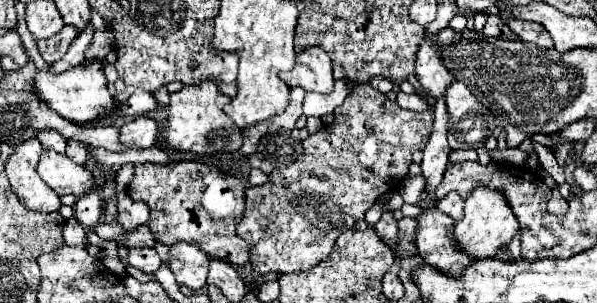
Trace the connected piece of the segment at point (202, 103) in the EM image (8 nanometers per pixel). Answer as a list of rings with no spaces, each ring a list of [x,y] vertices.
[[[204,79],[196,85],[184,85],[178,93],[170,95],[168,105],[168,131],[166,143],[176,151],[192,153],[234,153],[242,145],[242,129],[224,113],[228,95],[220,93],[218,79]]]

